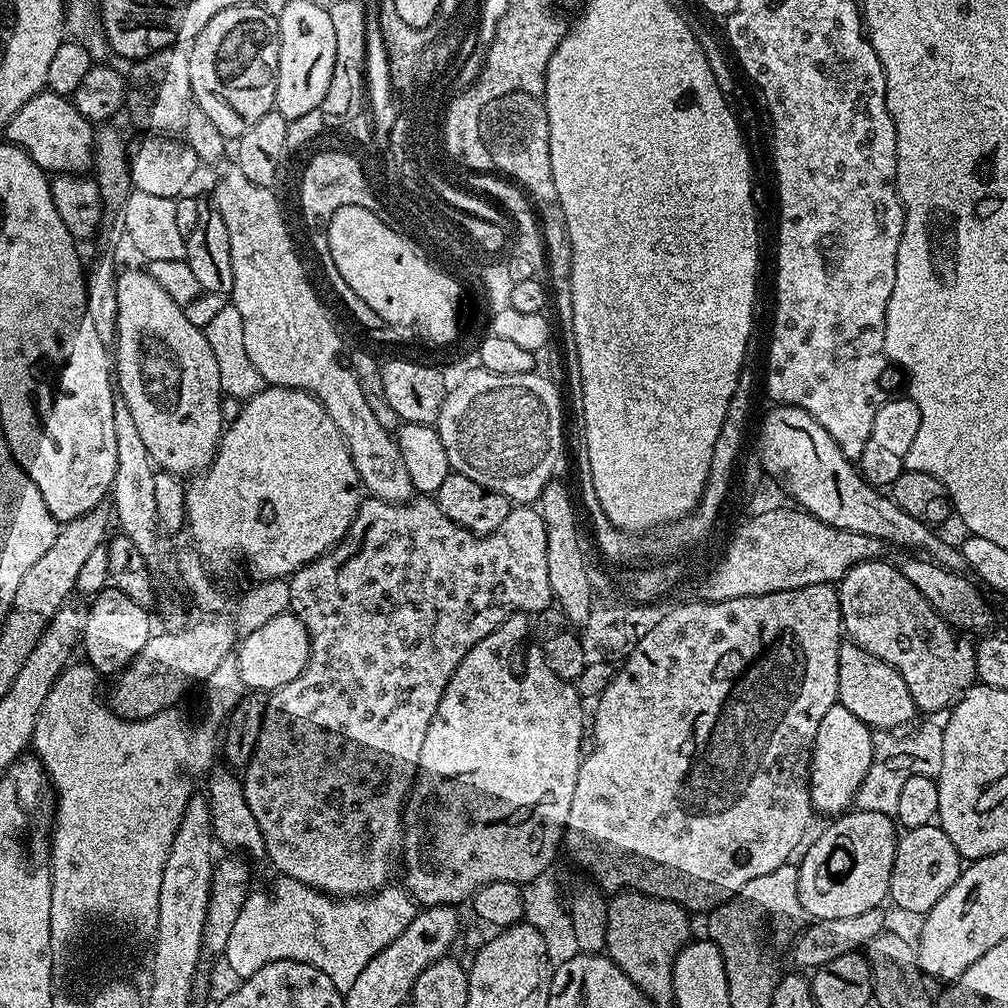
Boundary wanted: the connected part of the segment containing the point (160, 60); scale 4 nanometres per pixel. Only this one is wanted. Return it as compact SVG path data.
M183 47L163 48L135 61L126 72L126 113L144 134L176 134L184 127L193 103L190 62Z

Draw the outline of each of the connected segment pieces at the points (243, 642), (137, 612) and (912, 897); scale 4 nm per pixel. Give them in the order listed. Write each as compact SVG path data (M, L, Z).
M292 611L283 612L258 626L258 630L247 633L239 641L235 657L245 689L274 693L286 686L286 682L294 682L294 678L306 670L306 662L310 658L308 631Z
M107 587L91 597L86 611L88 617L82 633L82 652L86 655L87 663L96 669L97 673L112 672L119 674L126 665L146 646L146 642L154 635L154 627L148 621L149 609L138 606L134 598L126 598L122 590Z
M935 823L907 829L896 842L888 887L891 903L896 903L904 912L927 914L934 902L938 902L938 898L942 898L942 894L946 894L946 890L958 882L961 871L962 857L954 842L950 842L950 838L946 838L946 834Z

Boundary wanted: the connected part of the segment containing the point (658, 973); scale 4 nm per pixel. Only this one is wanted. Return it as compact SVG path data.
M624 890L608 900L606 922L606 955L639 986L641 992L653 1005L671 1005L672 967L676 955L690 939L688 933L689 913L673 900L660 900L635 890Z

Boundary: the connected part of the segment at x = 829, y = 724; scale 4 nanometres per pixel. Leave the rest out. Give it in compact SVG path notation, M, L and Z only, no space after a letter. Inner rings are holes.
M839 702L826 712L815 735L809 764L809 788L815 811L837 816L851 807L873 758L872 735L871 728Z

